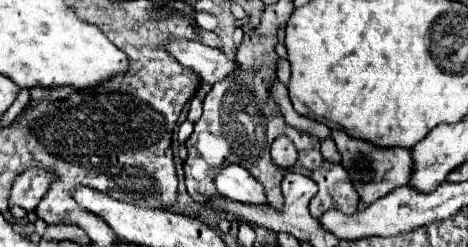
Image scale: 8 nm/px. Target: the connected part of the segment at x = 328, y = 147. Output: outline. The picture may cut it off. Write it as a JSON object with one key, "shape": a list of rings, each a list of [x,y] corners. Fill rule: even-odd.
{"shape":[[[331,137],[323,139],[323,143],[321,143],[321,153],[323,153],[323,157],[325,157],[327,161],[333,161],[333,163],[337,163],[337,161],[339,161],[339,157],[341,157]]]}

